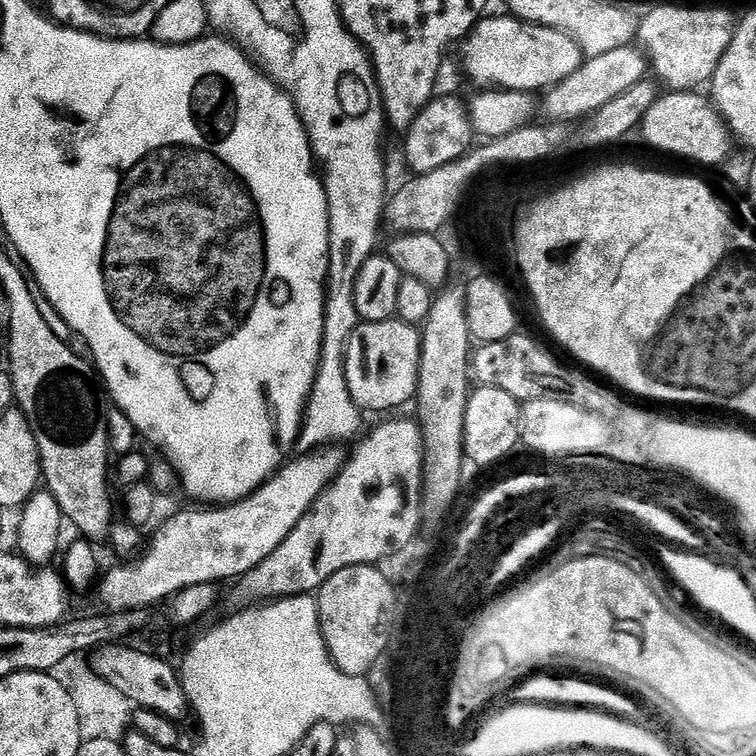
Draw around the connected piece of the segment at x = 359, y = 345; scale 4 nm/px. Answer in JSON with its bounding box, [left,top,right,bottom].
[344,318,421,414]

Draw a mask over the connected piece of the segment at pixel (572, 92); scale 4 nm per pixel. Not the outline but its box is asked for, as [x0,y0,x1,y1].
[554,46,650,116]

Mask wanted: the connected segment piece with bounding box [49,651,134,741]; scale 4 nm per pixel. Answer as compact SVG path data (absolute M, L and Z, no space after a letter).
M74 651L65 660L52 667L49 675L56 682L63 684L74 698L83 741L121 741L127 735L134 716L134 706L120 690L98 678L92 669L87 652Z

